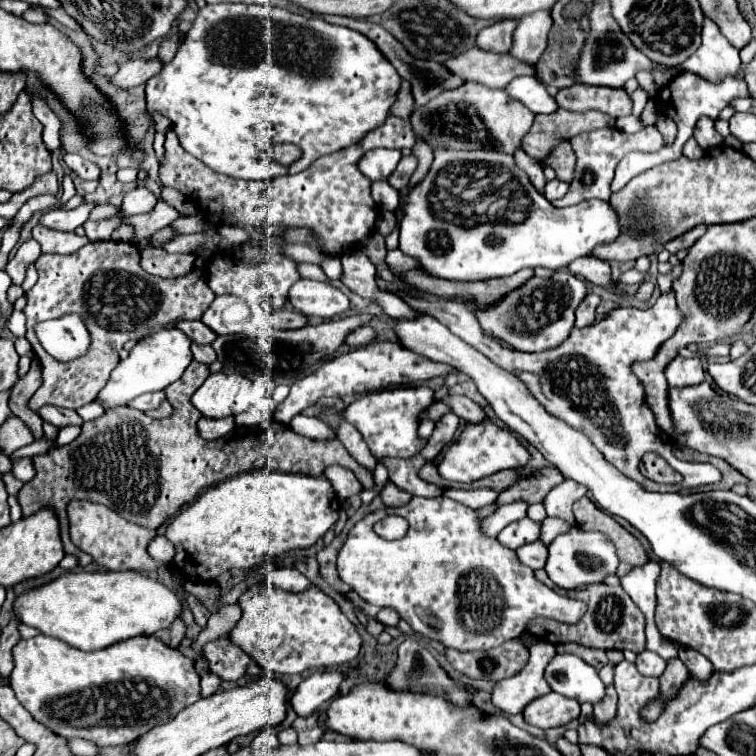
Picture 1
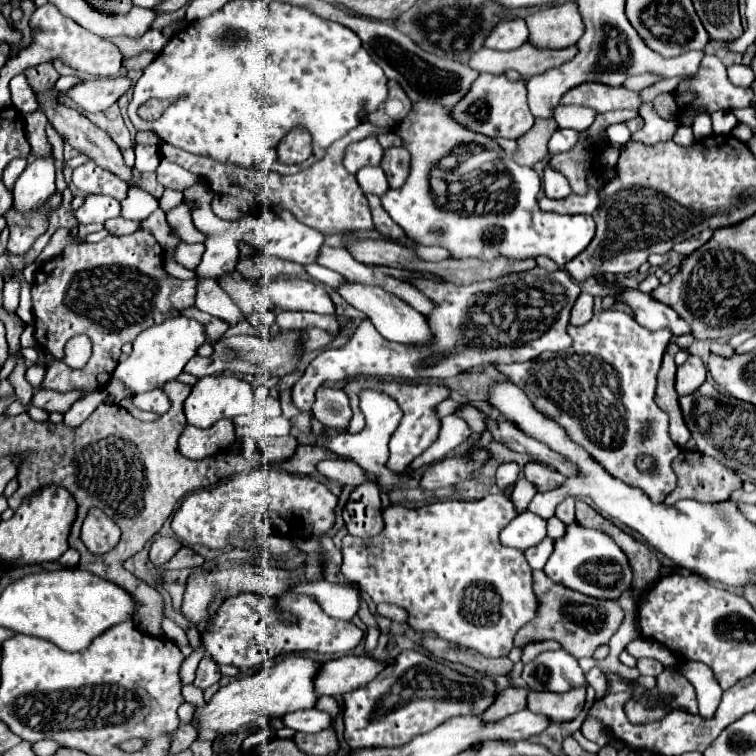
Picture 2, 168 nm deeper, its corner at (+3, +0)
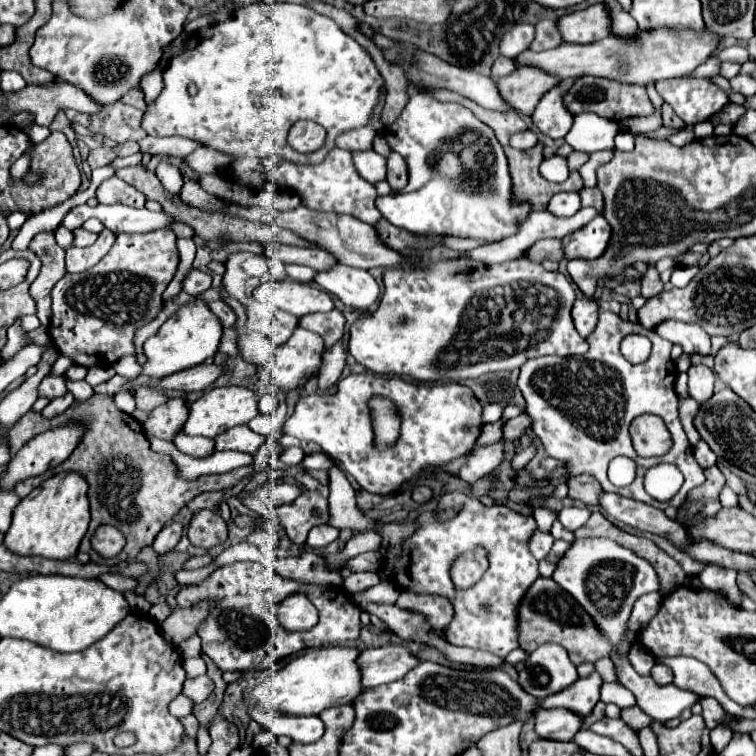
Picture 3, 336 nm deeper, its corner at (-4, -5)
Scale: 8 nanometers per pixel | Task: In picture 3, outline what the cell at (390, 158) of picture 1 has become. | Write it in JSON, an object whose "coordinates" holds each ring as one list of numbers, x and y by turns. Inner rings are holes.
{"coordinates":[[367,125,367,127,359,127,355,131,347,131,337,139,337,145,341,149,347,151,365,151,365,149,373,149,373,139,375,139,377,131,375,127]]}

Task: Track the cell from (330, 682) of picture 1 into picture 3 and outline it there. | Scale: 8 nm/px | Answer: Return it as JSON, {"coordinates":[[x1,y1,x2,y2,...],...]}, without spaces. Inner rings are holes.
{"coordinates":[[399,645,365,649,357,659,357,665,361,669,361,685,369,689,397,681,411,667,415,667,415,663,419,663,419,659]]}

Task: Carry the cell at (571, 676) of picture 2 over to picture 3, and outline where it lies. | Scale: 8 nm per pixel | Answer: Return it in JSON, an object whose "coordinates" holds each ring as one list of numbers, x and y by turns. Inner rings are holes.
{"coordinates":[[553,643,537,647,529,655,527,667,519,671,519,685,537,699,559,693,577,679,577,667,569,661,567,651]]}

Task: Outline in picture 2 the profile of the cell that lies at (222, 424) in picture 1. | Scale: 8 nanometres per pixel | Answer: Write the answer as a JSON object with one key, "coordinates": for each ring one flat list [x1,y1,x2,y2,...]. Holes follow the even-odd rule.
{"coordinates":[[220,420,208,430,186,426,178,438,178,450,186,458,202,460,234,444,234,424,232,420]]}

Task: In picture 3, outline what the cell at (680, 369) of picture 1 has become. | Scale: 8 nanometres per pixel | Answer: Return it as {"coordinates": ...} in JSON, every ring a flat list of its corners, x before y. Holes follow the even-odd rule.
{"coordinates":[[693,365,689,371,689,395,697,403,705,403,713,395,715,373,707,365]]}

